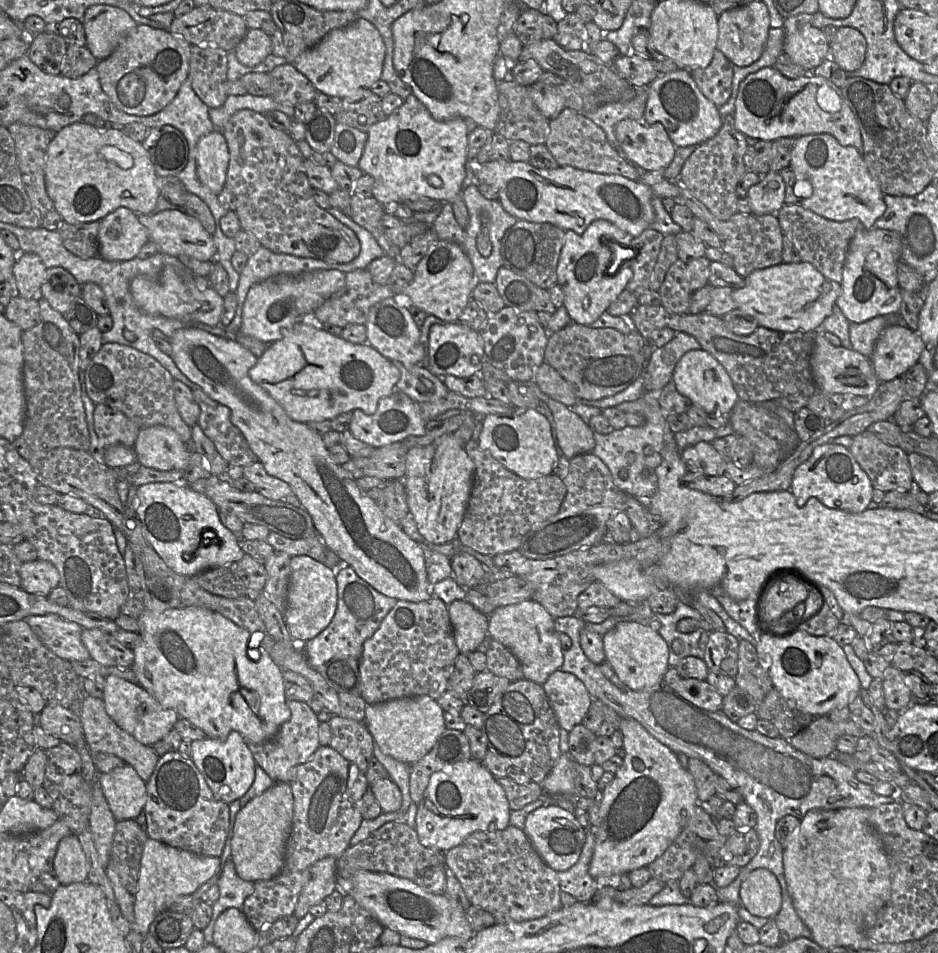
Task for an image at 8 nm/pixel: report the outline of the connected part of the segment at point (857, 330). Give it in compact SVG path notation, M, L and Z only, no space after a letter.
M899 314L878 316L863 323L850 322L849 335L851 349L871 361L876 342L889 325L903 325Z

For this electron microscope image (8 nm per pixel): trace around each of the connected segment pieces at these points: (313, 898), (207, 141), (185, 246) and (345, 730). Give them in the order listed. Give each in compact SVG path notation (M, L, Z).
M328 856L313 864L311 877L303 887L294 915L299 920L309 913L309 908L323 901L337 889L336 858Z
M220 129L199 139L196 155L197 177L216 195L225 187L228 164L229 150Z
M164 210L156 214L138 214L137 217L138 217L138 221L147 228L148 233L149 233L149 240L151 240L157 245L158 252L161 252L170 256L175 256L175 257L178 257L179 255L187 255L200 261L219 262L219 261L213 261L215 253L216 253L216 246L213 242L212 236L204 229L203 225L201 224L199 220L188 215L187 213L184 213L178 210Z
M333 716L328 722L331 728L329 746L365 774L374 750L374 739L366 725L341 716Z

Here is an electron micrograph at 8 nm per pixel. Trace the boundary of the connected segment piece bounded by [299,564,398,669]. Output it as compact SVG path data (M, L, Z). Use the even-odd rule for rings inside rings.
M344 564L336 571L337 607L329 625L314 638L300 642L302 651L311 667L314 669L333 658L352 657L360 660L364 642L379 628L381 622L393 606L396 598L383 595L369 583L360 578L351 566Z

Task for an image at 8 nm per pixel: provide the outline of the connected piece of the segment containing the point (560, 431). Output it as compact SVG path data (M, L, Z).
M534 379L525 384L542 402L550 407L556 423L557 442L565 457L571 459L593 451L595 439L589 425L569 407L542 392Z

